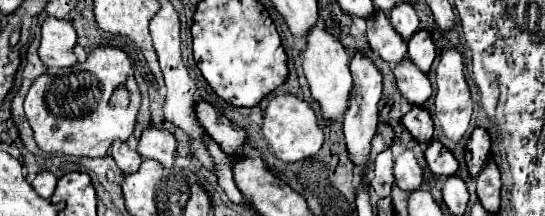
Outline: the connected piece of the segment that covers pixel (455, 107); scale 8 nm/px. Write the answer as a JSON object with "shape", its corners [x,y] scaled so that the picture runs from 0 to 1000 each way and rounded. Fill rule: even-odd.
{"shape":[[[822,231],[807,259],[800,389],[800,537],[807,583],[822,648],[844,657],[866,546],[866,454],[851,361],[848,259],[837,231]]]}

